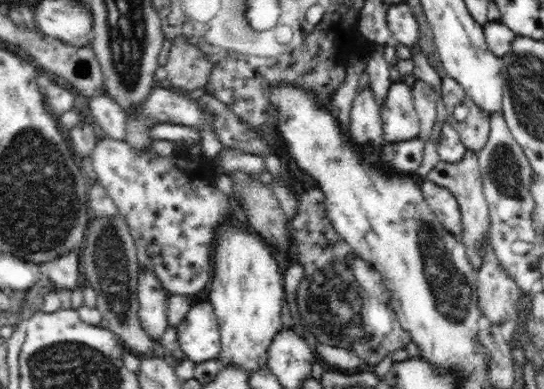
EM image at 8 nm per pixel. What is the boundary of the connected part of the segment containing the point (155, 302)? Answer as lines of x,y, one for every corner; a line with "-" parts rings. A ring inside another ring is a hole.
142,268
138,277
138,296
140,326
153,341
158,341
168,326
169,295
162,288
160,280
148,269

